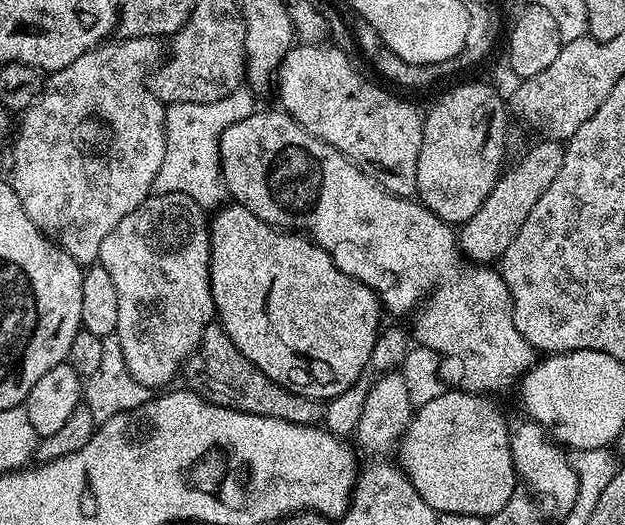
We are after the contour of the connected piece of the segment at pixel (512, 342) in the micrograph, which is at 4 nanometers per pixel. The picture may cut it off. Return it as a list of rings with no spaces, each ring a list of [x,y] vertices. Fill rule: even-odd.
[[[258,109],[255,110],[254,114],[229,125],[228,129],[223,131],[223,136],[220,137],[219,163],[222,166],[222,177],[229,198],[237,206],[246,207],[256,217],[260,217],[260,221],[264,221],[268,225],[279,229],[289,229],[313,239],[317,247],[330,254],[332,261],[340,270],[351,275],[356,281],[368,285],[368,289],[375,291],[378,294],[379,303],[389,314],[391,311],[394,315],[406,315],[413,307],[420,306],[427,298],[426,304],[419,309],[418,316],[414,319],[412,339],[417,346],[427,347],[438,354],[440,360],[438,373],[442,376],[442,382],[447,388],[471,391],[473,395],[494,397],[497,396],[497,391],[506,391],[513,383],[515,386],[522,376],[534,366],[536,362],[534,346],[528,341],[524,341],[520,329],[516,329],[514,318],[512,318],[512,297],[508,293],[508,285],[502,279],[501,274],[493,266],[479,265],[467,261],[459,248],[458,237],[455,228],[451,224],[440,221],[440,217],[436,217],[436,213],[432,213],[423,203],[417,202],[410,197],[393,195],[392,192],[378,186],[353,161],[348,157],[344,157],[335,147],[328,145],[324,140],[318,139],[312,133],[308,133],[308,129],[301,127],[286,111],[281,109],[262,111],[262,109]]]

